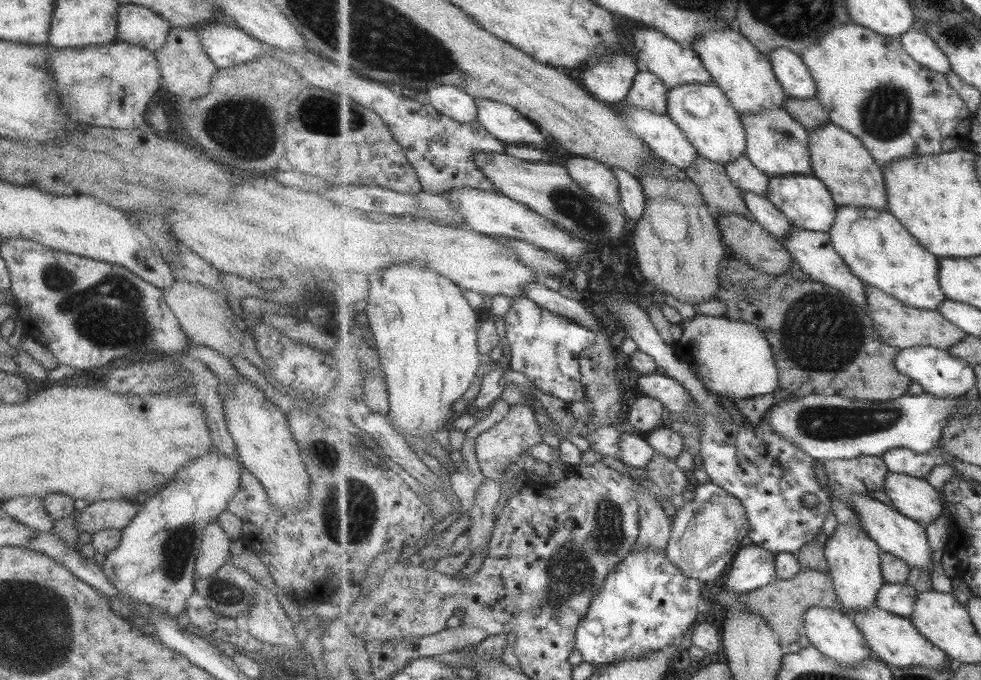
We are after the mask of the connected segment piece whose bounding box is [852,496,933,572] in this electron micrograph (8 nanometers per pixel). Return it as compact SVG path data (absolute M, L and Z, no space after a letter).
M855 496L852 510L858 517L859 524L866 530L868 536L882 548L883 552L902 558L910 564L911 568L917 567L931 571L933 568L931 548L929 548L927 532L923 525L871 496Z

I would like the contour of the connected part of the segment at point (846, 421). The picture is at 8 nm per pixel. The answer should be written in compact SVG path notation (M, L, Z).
M925 392L917 395L905 394L886 401L809 394L795 400L775 403L767 411L768 422L775 432L790 440L795 446L803 448L813 459L823 462L838 459L850 460L861 456L882 457L891 448L909 448L917 454L927 454L939 446L950 416L961 405L962 402L955 398L942 399Z

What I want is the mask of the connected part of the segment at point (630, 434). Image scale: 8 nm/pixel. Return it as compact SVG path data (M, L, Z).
M627 430L622 432L619 441L621 461L628 467L645 469L648 462L655 456L655 449L647 439L639 437L637 432Z

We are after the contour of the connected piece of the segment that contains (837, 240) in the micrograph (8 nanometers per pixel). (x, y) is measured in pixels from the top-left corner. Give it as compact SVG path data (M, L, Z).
M853 206L838 207L835 224L829 233L834 249L839 256L842 256L854 275L865 284L880 288L915 308L925 310L937 311L938 306L947 299L939 282L941 265L939 265L938 256L929 252L890 210Z

